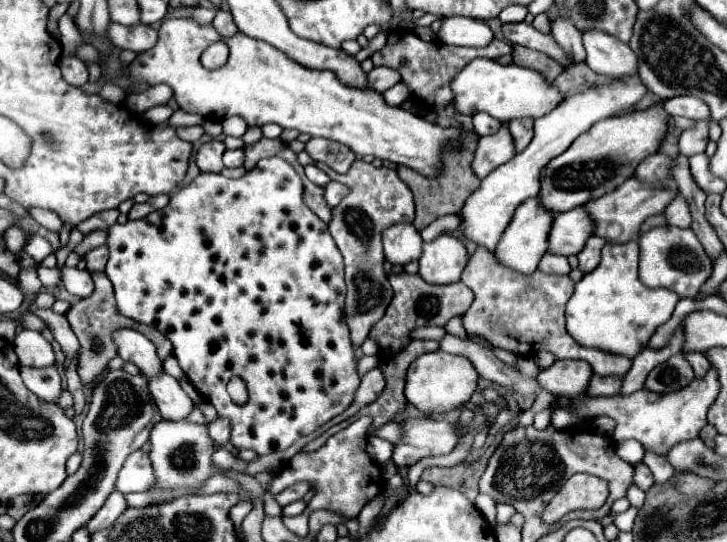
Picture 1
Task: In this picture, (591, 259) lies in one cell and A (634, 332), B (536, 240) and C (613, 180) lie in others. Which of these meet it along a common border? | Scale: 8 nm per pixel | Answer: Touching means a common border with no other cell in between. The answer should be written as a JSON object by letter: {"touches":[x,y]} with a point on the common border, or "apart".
{"A":{"touches":[599,260]},"B":"apart","C":"apart"}

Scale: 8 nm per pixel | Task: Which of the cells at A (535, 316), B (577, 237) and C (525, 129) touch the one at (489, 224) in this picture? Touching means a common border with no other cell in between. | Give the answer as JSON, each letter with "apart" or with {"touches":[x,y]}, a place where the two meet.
{"A":{"touches":[485,247]},"B":"apart","C":{"touches":[530,140]}}

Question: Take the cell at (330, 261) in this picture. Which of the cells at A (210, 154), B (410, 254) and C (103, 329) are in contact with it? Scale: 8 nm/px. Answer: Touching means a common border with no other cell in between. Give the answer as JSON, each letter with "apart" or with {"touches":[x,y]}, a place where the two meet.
{"A":{"touches":[210,172]},"B":"apart","C":{"touches":[135,319]}}

